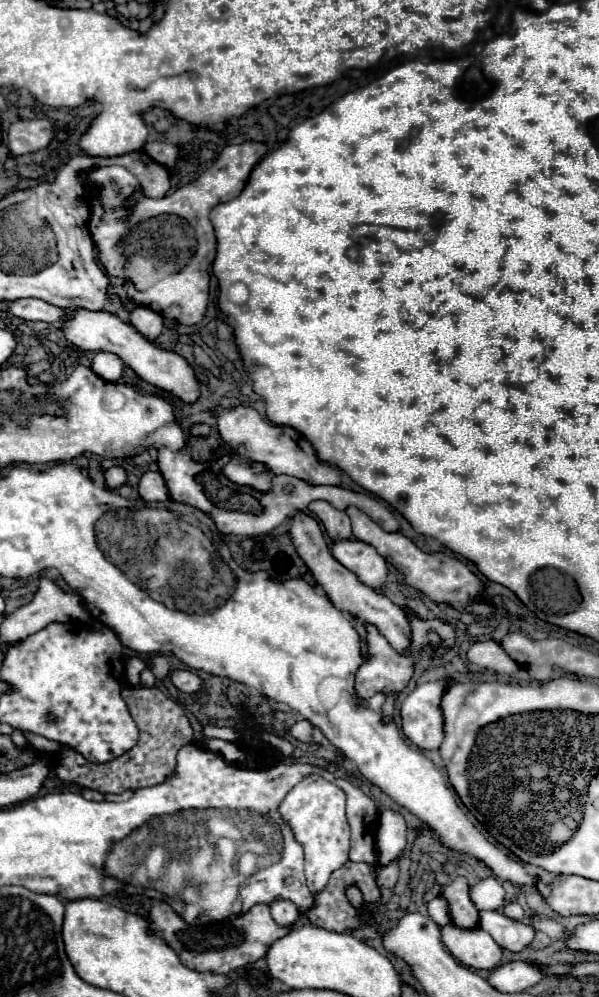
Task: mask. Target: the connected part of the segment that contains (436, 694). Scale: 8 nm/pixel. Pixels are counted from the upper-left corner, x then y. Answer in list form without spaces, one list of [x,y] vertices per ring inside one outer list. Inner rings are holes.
[[[452,680],[416,686],[400,706],[402,732],[422,750],[438,750],[444,740],[444,714],[440,702]]]

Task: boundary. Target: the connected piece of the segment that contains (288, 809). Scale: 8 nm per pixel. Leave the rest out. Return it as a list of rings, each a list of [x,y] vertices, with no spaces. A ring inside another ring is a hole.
[[[310,774],[288,792],[280,804],[280,812],[292,826],[296,840],[304,846],[308,888],[312,894],[316,894],[326,886],[330,874],[348,860],[350,826],[346,820],[346,794],[322,776]]]

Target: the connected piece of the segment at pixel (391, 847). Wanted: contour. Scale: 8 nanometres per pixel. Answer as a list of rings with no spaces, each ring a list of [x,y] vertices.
[[[382,810],[378,818],[378,832],[376,832],[376,848],[378,848],[378,862],[382,866],[398,860],[402,850],[406,848],[406,824],[402,814],[394,810]]]

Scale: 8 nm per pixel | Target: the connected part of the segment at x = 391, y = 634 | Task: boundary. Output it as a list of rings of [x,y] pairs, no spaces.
[[[296,512],[292,516],[292,528],[290,528],[290,538],[292,538],[292,544],[296,546],[296,552],[298,556],[306,562],[306,566],[310,568],[314,580],[324,588],[324,592],[328,594],[328,598],[334,602],[336,608],[344,610],[344,612],[350,612],[354,616],[360,616],[364,622],[372,622],[380,628],[380,632],[388,638],[388,642],[400,652],[404,654],[408,650],[408,644],[410,644],[410,626],[406,622],[406,614],[394,604],[390,602],[386,596],[374,592],[372,588],[364,586],[356,574],[352,574],[348,568],[340,566],[340,562],[336,562],[336,558],[332,558],[332,552],[326,544],[326,538],[324,538],[324,532],[318,524],[318,520],[306,512]]]

